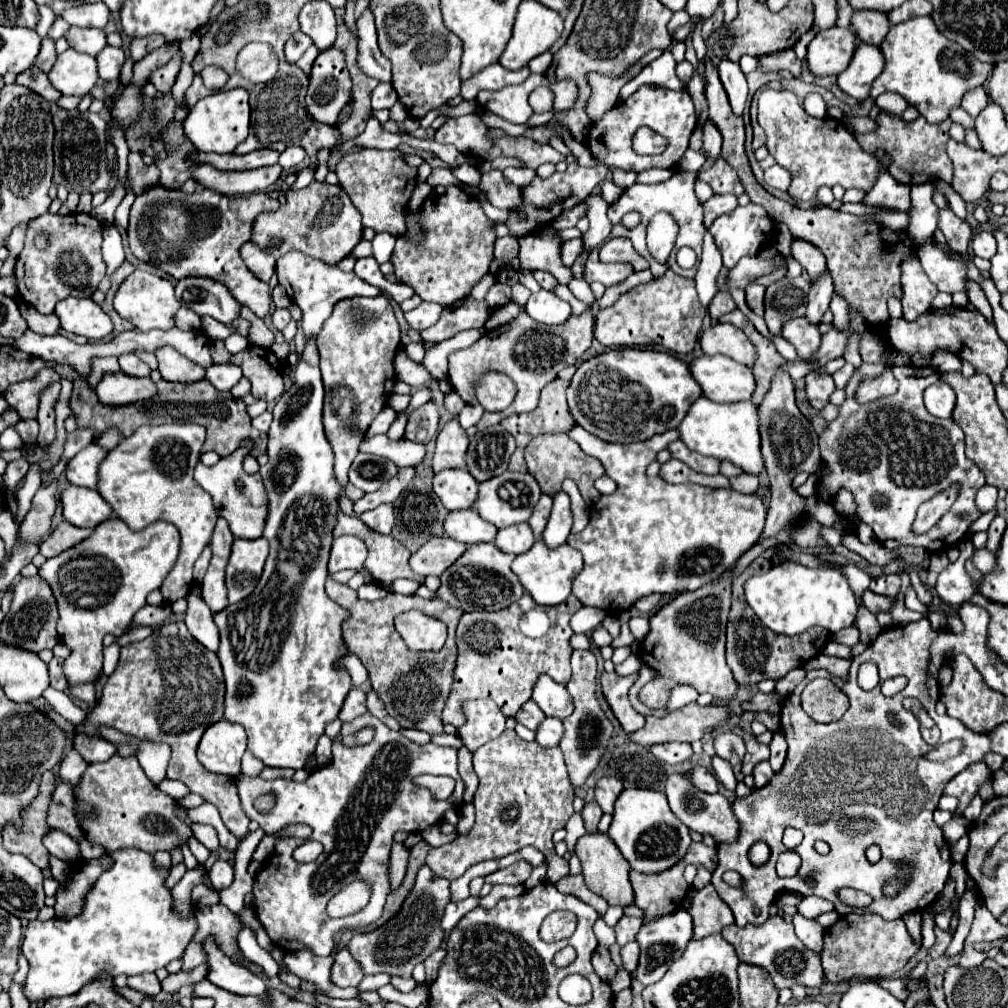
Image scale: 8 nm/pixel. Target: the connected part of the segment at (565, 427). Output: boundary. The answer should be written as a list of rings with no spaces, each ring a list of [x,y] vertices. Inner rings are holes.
[[[553,380],[551,384],[547,384],[541,392],[541,400],[539,400],[539,406],[527,414],[513,414],[509,418],[505,418],[501,422],[501,426],[507,430],[507,432],[513,432],[513,438],[517,442],[517,448],[511,456],[511,462],[509,462],[508,470],[517,472],[527,472],[527,464],[525,464],[525,458],[523,458],[523,450],[525,446],[531,442],[531,438],[539,436],[539,434],[557,434],[557,432],[569,432],[573,426],[575,426],[575,420],[571,420],[571,414],[567,412],[567,398],[565,398],[565,390],[567,390],[567,382],[565,380]]]

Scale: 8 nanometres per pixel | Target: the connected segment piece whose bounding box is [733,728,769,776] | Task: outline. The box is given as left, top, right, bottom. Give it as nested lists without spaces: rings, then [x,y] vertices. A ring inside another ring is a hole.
[[[735,728],[733,732],[739,734],[739,736],[745,740],[745,744],[747,744],[747,754],[745,754],[745,760],[743,760],[743,774],[747,776],[747,774],[753,772],[753,768],[755,768],[759,762],[767,760],[767,756],[769,756],[769,746],[759,744],[753,734],[747,734],[747,732],[739,730],[739,728]]]

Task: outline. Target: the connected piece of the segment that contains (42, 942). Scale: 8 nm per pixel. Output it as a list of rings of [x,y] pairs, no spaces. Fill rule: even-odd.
[[[85,836],[79,840],[81,858],[89,860],[95,856],[111,856],[115,864],[101,874],[97,884],[87,894],[83,912],[71,920],[59,920],[53,918],[48,921],[33,920],[27,926],[21,952],[29,960],[29,974],[27,974],[27,986],[25,996],[29,1002],[33,1000],[47,1000],[55,996],[69,996],[77,992],[83,984],[99,978],[101,974],[143,974],[143,972],[155,972],[157,968],[165,968],[171,960],[181,958],[183,950],[187,948],[191,936],[197,930],[195,916],[189,920],[179,920],[171,906],[171,892],[163,886],[167,878],[167,870],[157,870],[153,866],[153,858],[147,852],[141,850],[115,850],[107,852],[105,848],[91,844]]]

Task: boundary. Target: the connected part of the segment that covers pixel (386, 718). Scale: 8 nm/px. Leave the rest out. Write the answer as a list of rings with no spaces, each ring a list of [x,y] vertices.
[[[369,692],[369,694],[367,694],[367,708],[369,708],[369,712],[371,712],[375,718],[379,718],[381,722],[385,722],[391,730],[401,730],[399,722],[395,722],[395,720],[385,712],[385,706],[383,706],[383,702],[375,696],[375,692]]]

